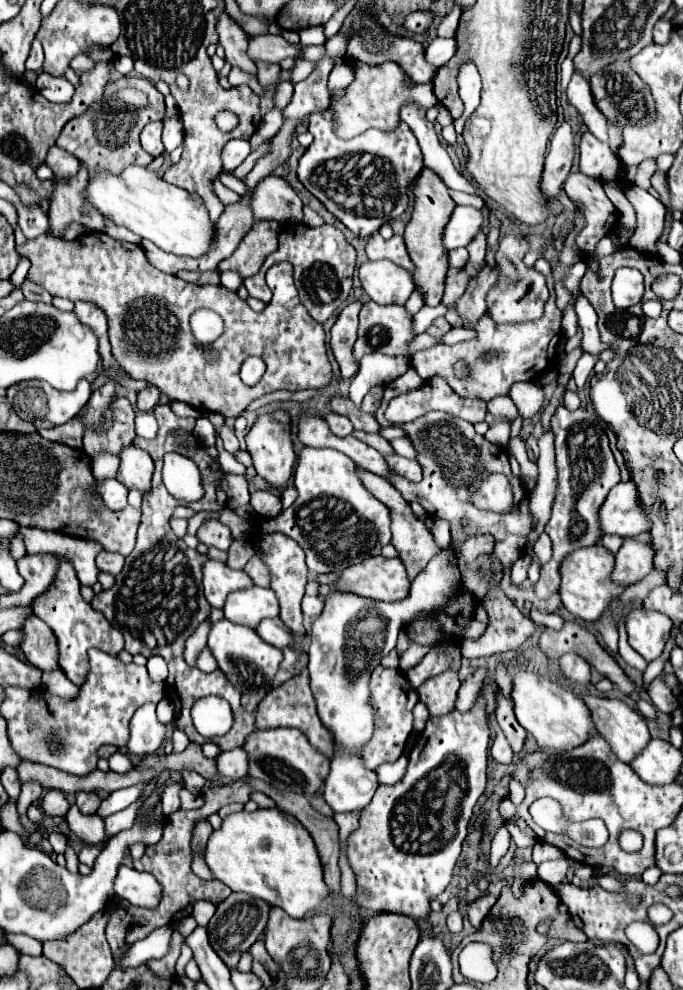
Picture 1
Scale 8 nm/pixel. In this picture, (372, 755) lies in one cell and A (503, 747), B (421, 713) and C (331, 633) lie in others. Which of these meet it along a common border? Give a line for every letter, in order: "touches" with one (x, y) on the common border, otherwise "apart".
A: apart
B: touches (412, 715)
C: touches (374, 721)

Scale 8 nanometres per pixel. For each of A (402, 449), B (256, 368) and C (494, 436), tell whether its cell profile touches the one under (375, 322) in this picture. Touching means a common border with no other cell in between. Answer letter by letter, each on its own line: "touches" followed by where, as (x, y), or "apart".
A: apart
B: apart
C: apart

